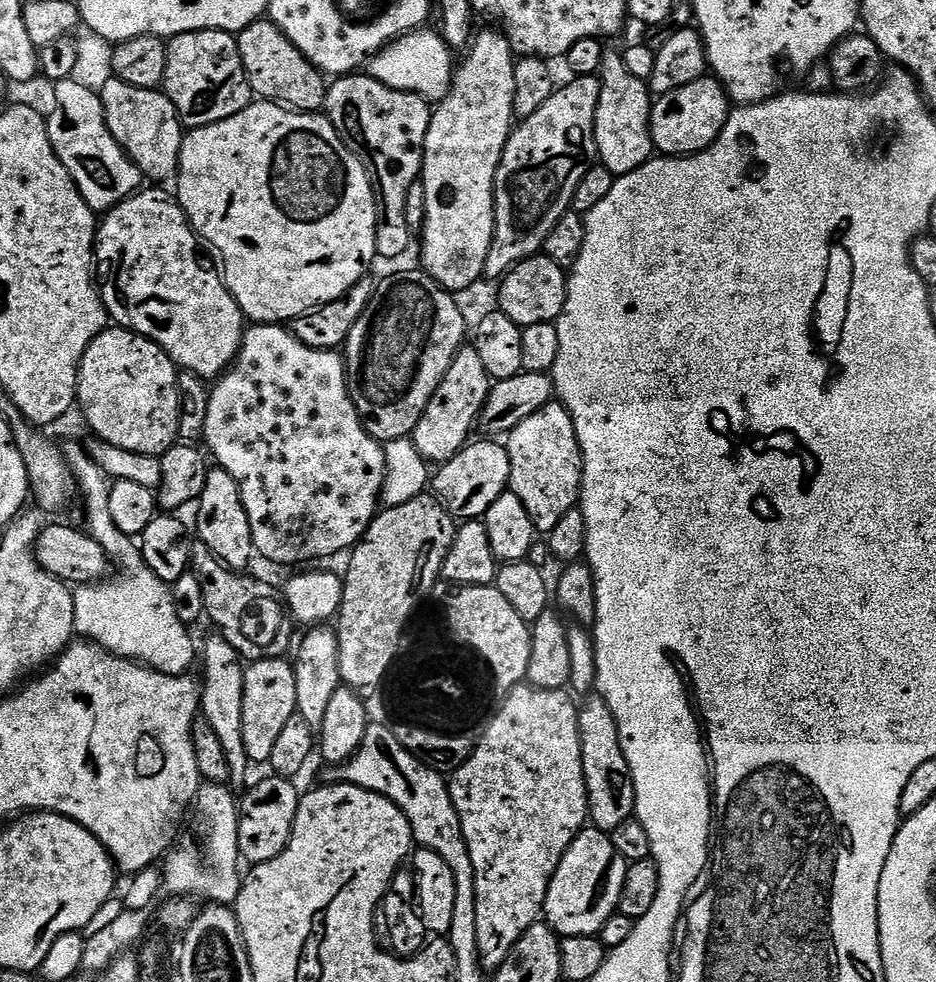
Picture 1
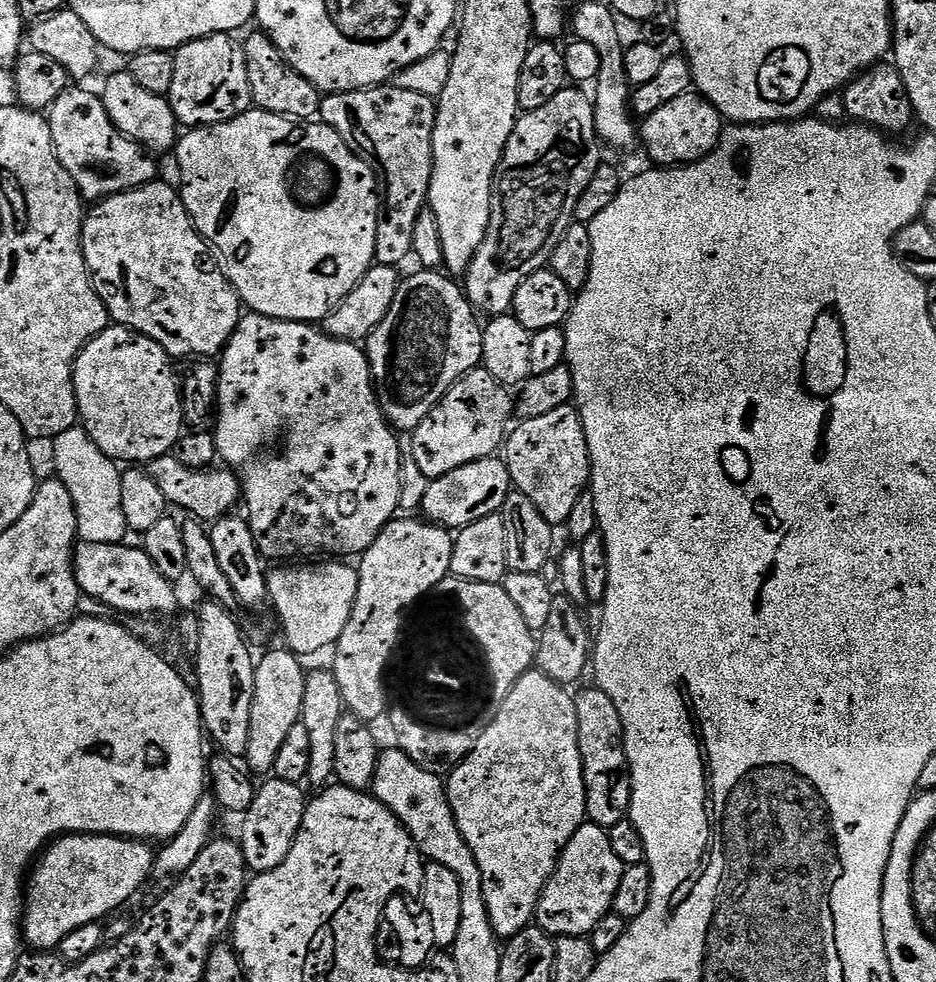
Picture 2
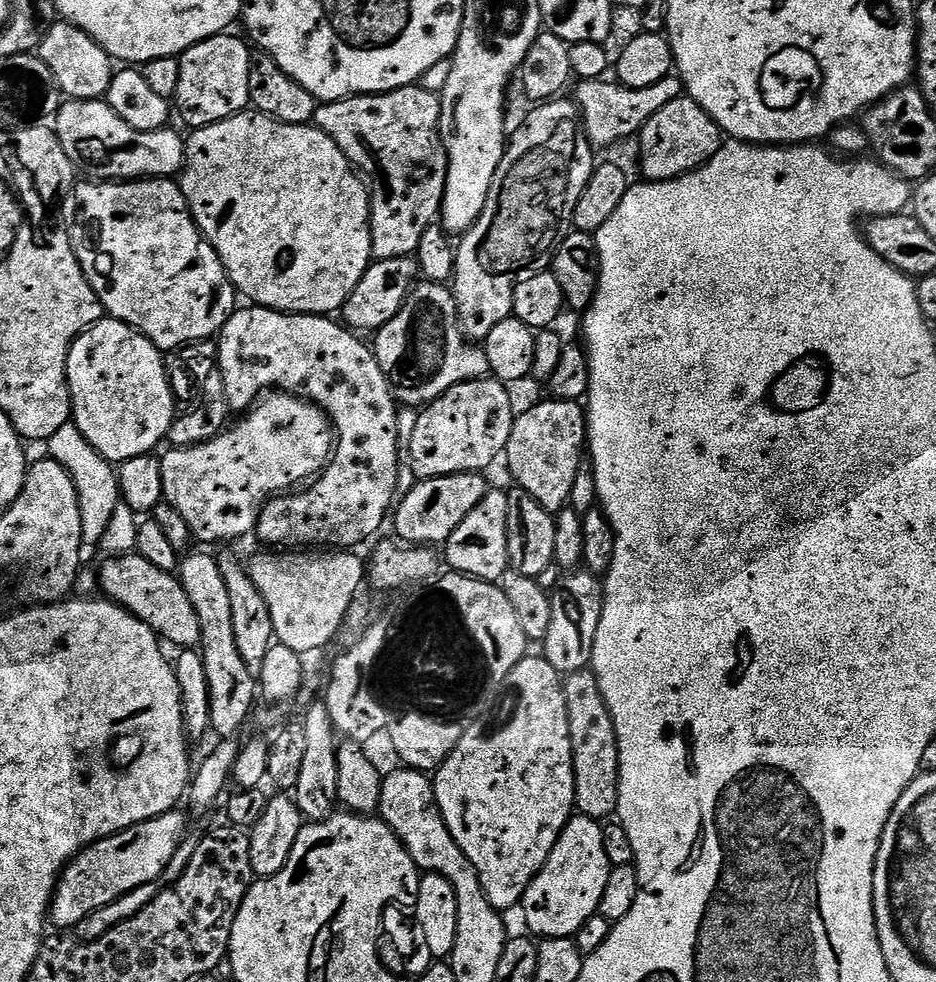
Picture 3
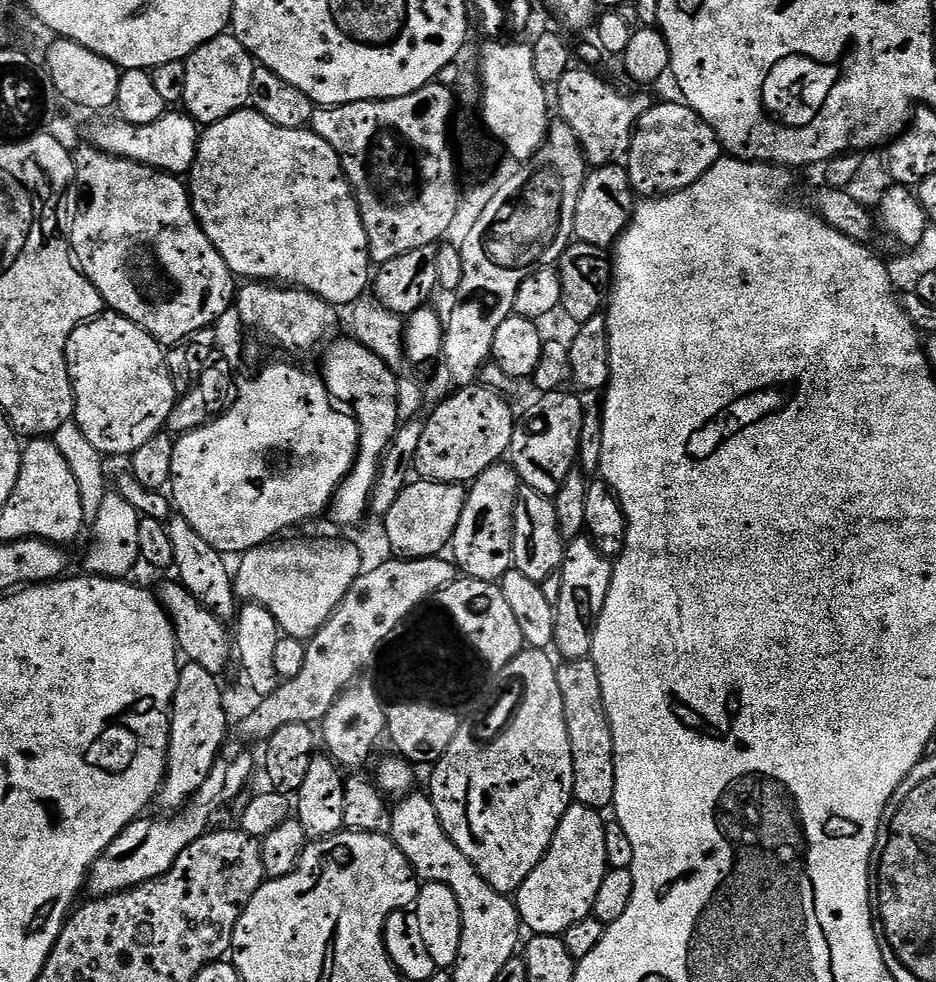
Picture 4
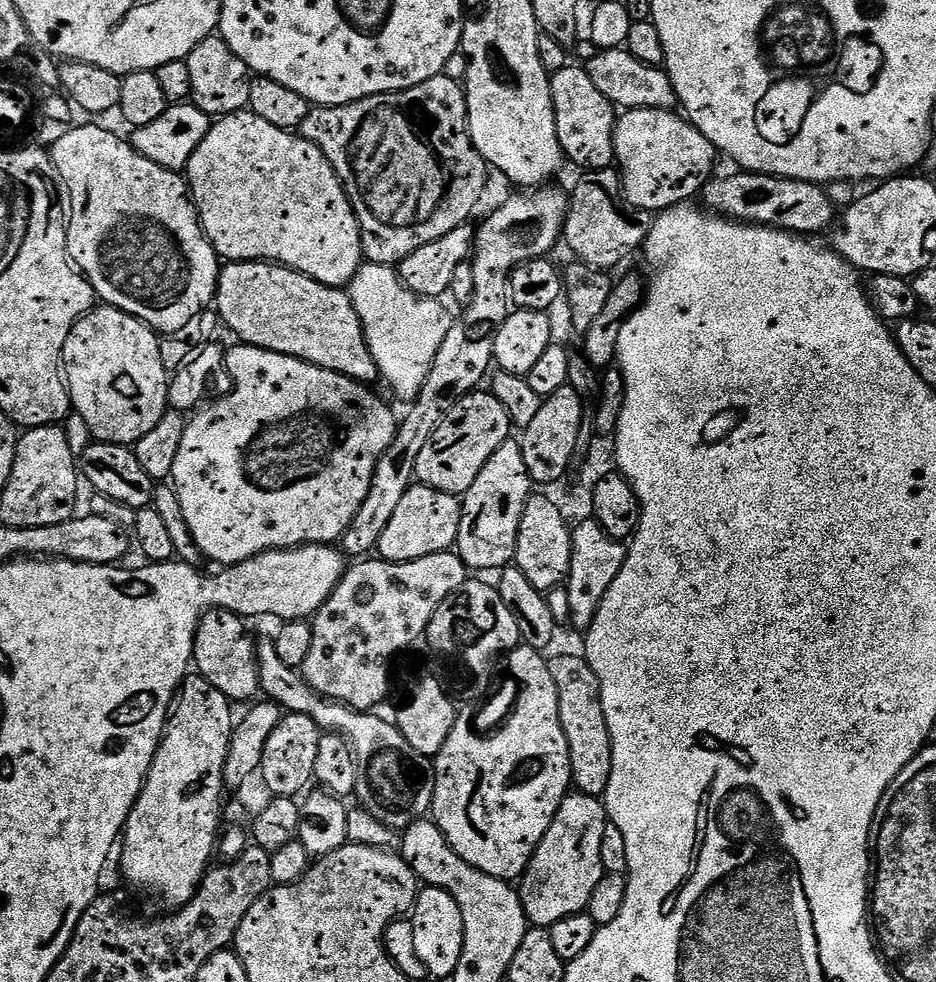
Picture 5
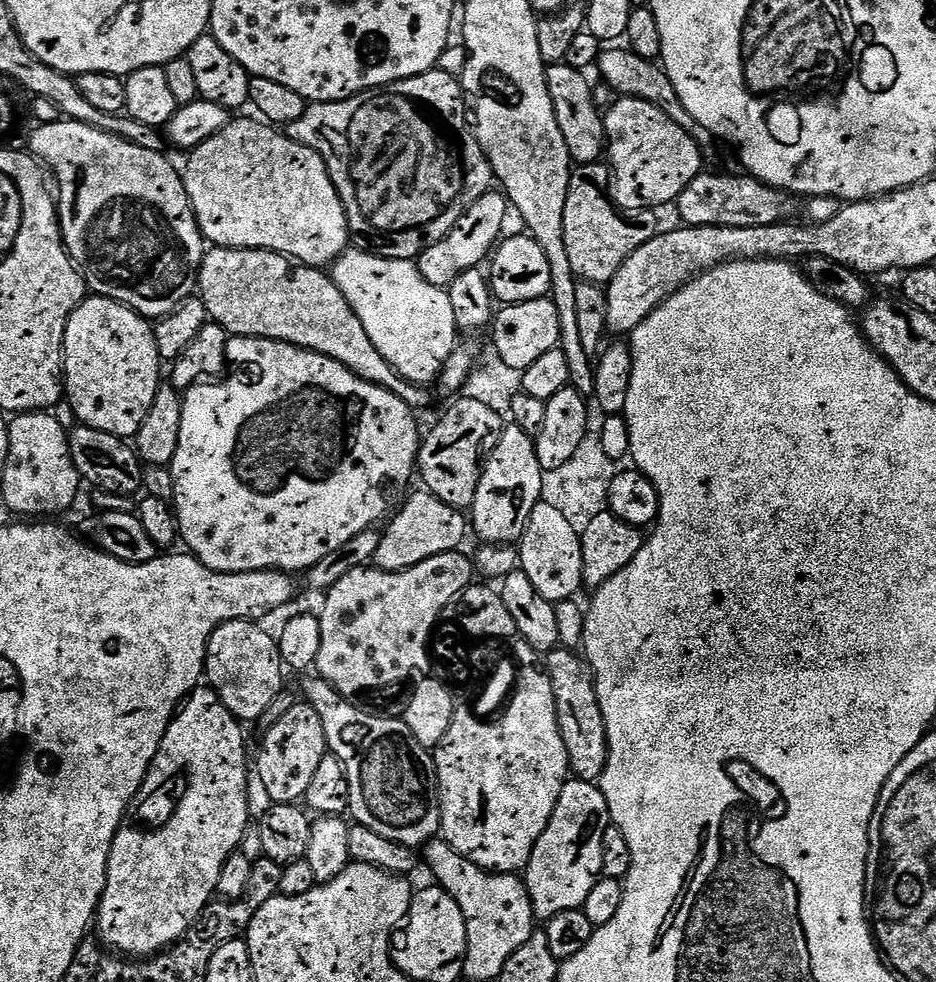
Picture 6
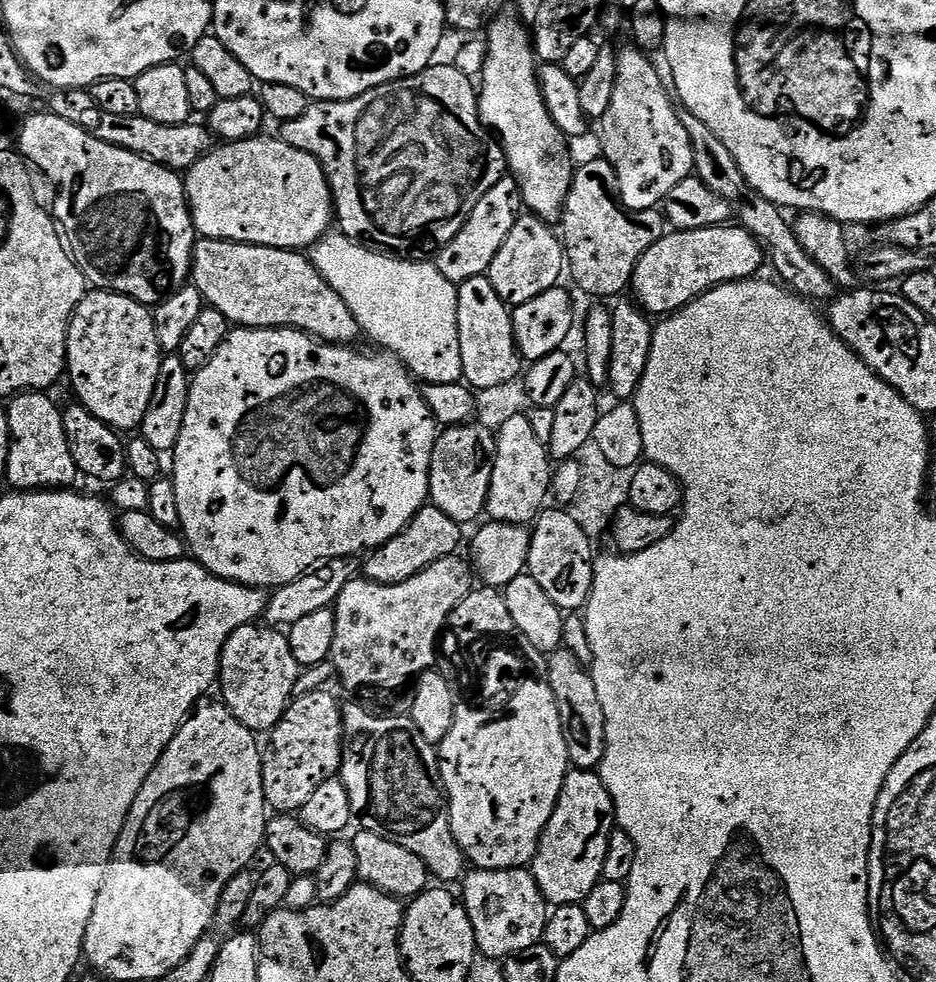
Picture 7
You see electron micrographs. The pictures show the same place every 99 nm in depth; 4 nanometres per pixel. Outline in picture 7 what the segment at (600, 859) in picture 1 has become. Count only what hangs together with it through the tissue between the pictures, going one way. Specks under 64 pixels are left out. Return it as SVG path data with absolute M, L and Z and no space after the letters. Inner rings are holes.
M572 770L564 780L550 822L540 835L540 845L530 871L549 905L580 904L604 874L606 842L614 827L616 811L599 771Z

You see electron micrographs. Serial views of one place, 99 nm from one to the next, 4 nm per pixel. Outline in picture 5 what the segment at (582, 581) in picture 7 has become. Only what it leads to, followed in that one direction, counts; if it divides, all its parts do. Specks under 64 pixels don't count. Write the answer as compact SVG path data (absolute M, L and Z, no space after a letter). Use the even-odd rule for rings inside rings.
M533 494L526 502L522 522L518 530L515 567L530 578L534 587L541 590L561 587L568 579L570 558L572 557L572 528L568 521L558 514L558 506L543 494Z

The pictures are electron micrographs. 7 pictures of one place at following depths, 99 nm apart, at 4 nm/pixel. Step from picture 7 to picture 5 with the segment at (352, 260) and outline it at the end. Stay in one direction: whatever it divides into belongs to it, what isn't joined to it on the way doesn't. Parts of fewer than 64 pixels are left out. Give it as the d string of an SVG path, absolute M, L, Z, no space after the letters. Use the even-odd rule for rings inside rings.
M365 263L352 280L350 295L379 379L392 387L398 399L417 400L426 378L430 378L434 358L438 358L438 350L442 350L442 342L446 342L446 334L453 326L453 317L448 317L439 299L411 292L400 279L399 271L387 264Z

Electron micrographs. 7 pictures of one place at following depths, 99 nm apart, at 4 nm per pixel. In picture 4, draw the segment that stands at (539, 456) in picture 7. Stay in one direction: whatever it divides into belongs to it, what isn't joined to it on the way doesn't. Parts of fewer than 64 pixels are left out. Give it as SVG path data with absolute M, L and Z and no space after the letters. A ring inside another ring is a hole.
M504 462L493 464L479 478L471 481L462 518L458 518L450 545L451 559L465 577L498 582L513 571L512 519L516 513L516 495L521 487L515 468Z

